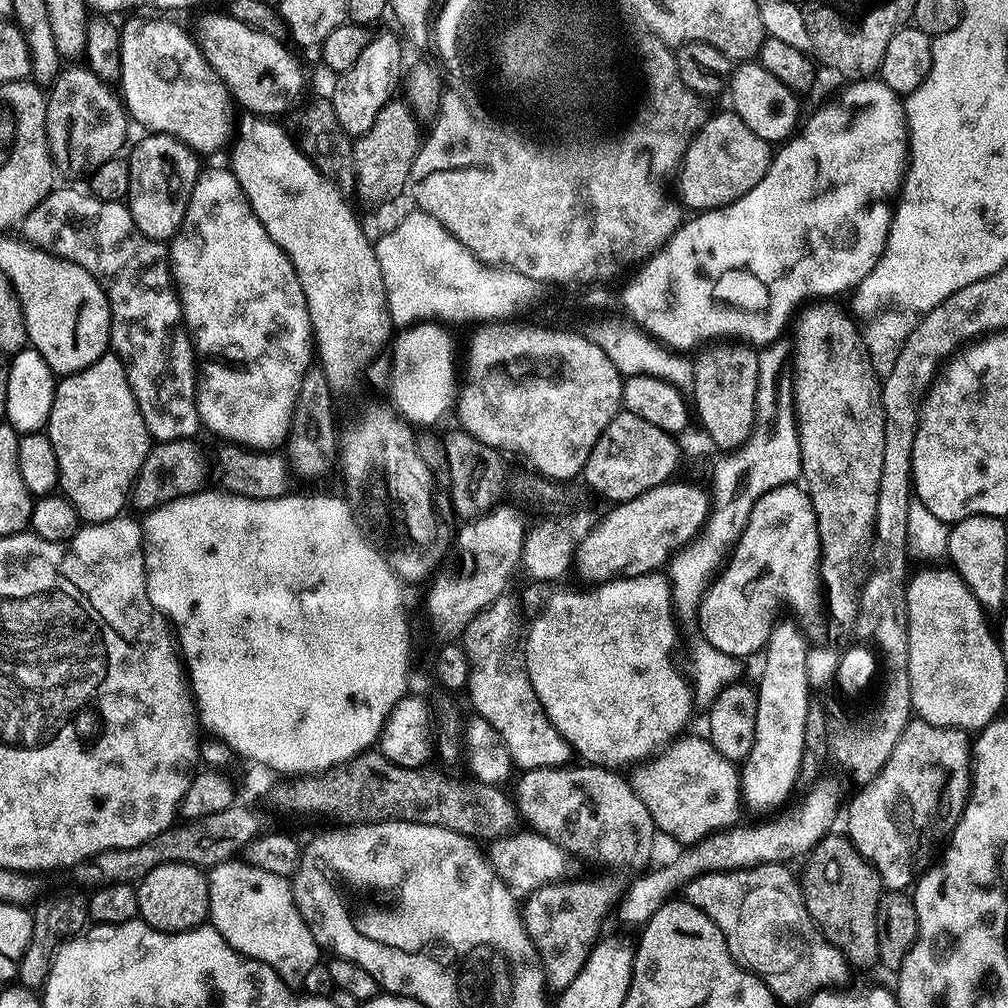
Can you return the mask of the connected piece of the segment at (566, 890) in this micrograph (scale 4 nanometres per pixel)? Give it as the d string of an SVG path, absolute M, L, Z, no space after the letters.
M582 880L574 884L557 882L545 884L536 889L523 901L522 915L524 927L528 929L530 938L540 955L544 966L544 974L549 985L556 990L563 990L567 984L574 982L582 970L588 955L592 953L592 945L596 930L606 912L606 908L617 899L615 892L608 884L594 880Z

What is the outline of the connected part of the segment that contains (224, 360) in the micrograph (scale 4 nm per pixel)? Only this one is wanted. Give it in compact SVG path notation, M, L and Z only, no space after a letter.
M212 168L201 171L198 182L194 186L194 194L190 194L190 206L186 210L186 218L176 235L170 241L170 259L172 262L172 276L176 286L180 305L184 311L184 323L194 332L194 347L203 359L198 364L198 387L196 389L196 405L200 415L200 423L205 429L209 428L216 436L222 436L223 441L233 442L235 445L245 446L253 450L276 450L288 439L288 432L292 429L292 412L296 409L298 390L302 386L302 374L310 367L310 354L314 350L312 338L312 323L306 306L306 294L302 294L302 282L298 282L298 274L286 258L286 254L276 245L274 238L266 234L262 222L254 214L242 186L234 178L234 174L227 168Z

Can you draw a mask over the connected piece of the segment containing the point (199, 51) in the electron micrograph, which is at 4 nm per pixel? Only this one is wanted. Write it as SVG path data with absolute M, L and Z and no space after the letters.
M136 14L133 20L128 20L125 24L119 25L120 30L120 75L118 77L118 91L124 101L125 108L128 109L128 115L133 121L136 120L152 134L159 134L162 136L174 136L176 139L184 143L188 148L192 149L197 154L205 154L204 152L216 152L220 147L227 145L230 140L230 135L234 130L234 120L231 120L228 114L228 104L230 105L229 97L226 95L224 81L210 66L210 62L204 57L204 50L200 47L195 39L188 37L188 32L180 24L175 24L172 20L155 20L155 15L152 14Z

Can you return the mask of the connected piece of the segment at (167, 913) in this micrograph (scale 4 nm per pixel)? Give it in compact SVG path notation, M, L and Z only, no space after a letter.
M193 864L158 866L135 885L138 916L159 932L185 932L209 919L210 890L208 877Z

